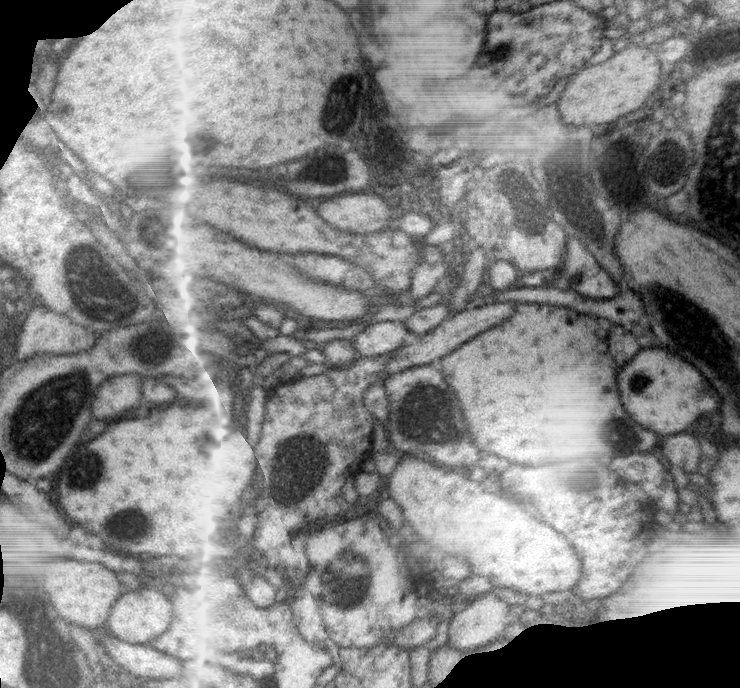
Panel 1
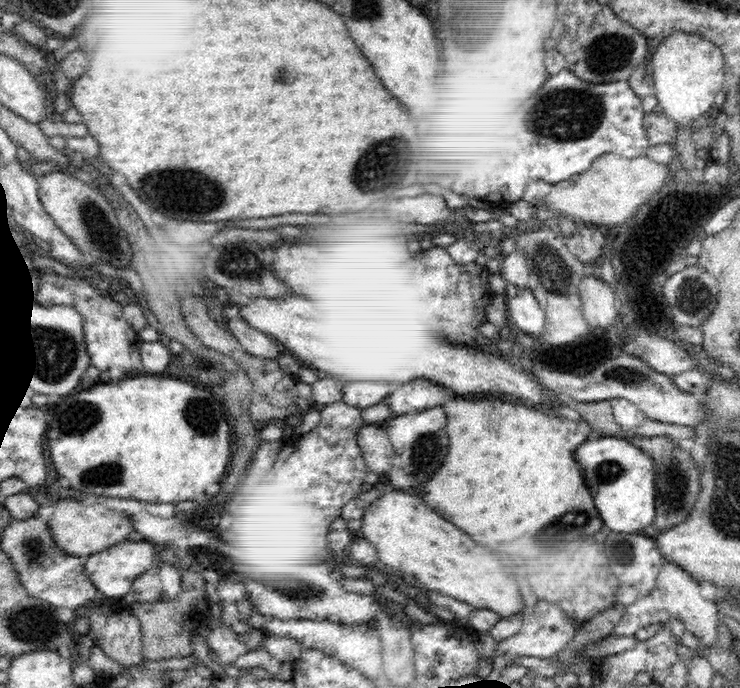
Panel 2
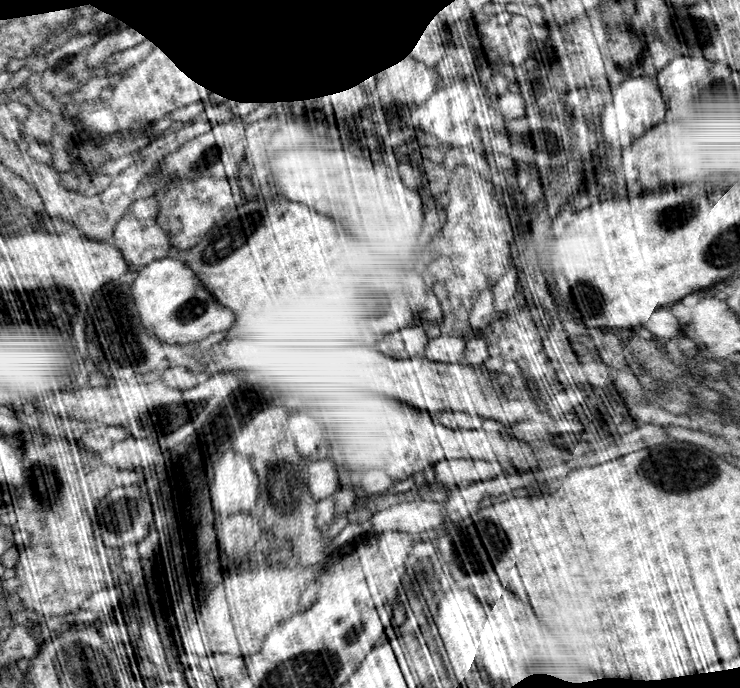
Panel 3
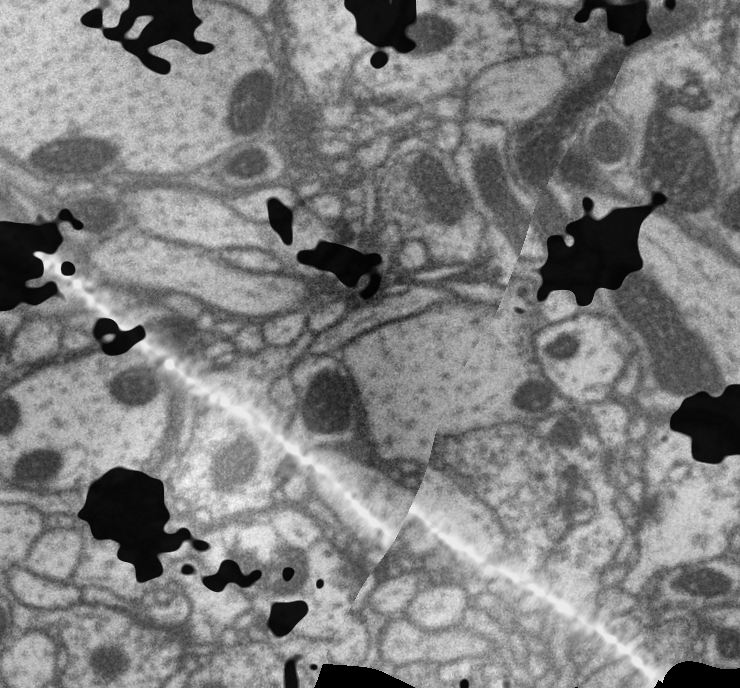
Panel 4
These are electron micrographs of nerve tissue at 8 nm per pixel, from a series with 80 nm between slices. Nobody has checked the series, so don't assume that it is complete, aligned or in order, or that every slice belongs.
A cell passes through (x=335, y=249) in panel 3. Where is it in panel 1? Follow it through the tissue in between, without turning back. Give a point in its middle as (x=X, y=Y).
(x=547, y=387)

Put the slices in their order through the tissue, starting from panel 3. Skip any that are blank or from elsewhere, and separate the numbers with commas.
3, 2, 4, 1

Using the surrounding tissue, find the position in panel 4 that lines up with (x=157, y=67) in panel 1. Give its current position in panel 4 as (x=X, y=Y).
(x=56, y=43)

